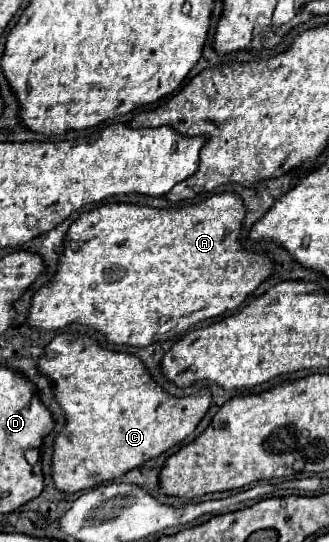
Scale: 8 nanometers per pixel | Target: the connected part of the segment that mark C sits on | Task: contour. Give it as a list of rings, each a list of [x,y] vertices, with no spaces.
[[[58,334],[44,348],[38,366],[48,378],[54,380],[56,398],[66,412],[66,426],[54,442],[52,476],[56,488],[70,494],[98,486],[100,482],[114,480],[126,474],[128,470],[138,468],[146,460],[160,456],[174,444],[182,442],[188,434],[192,434],[212,404],[212,394],[208,388],[202,388],[196,394],[182,398],[170,396],[162,386],[158,386],[150,378],[146,364],[138,356],[108,350],[86,334]]]

